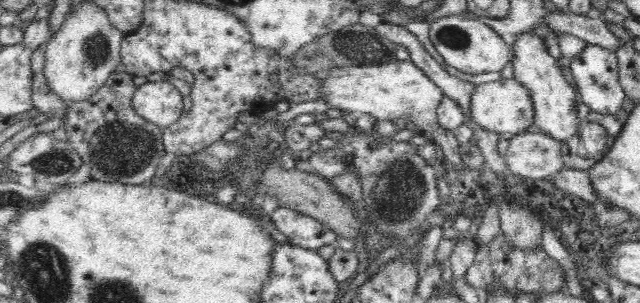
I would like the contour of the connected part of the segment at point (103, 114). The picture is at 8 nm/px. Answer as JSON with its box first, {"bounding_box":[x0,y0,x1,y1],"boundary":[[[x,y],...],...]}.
{"bounding_box":[62,71,165,185],"boundary":[[[114,71],[88,100],[67,105],[66,122],[62,135],[68,138],[70,148],[80,155],[82,162],[90,167],[90,174],[95,180],[140,185],[146,180],[154,179],[158,163],[165,154],[162,128],[142,118],[132,106],[132,97],[138,88],[132,81],[133,77],[134,75],[128,74],[126,71]]]}

